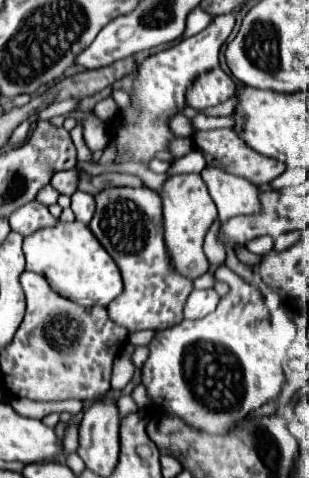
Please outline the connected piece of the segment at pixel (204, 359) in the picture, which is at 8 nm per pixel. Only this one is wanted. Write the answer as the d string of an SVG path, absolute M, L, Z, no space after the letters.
M249 281L247 285L237 283L235 287L229 287L229 293L219 299L217 309L207 317L197 321L181 321L179 325L173 325L165 331L157 331L157 335L149 343L149 357L143 365L141 379L149 395L145 393L143 385L137 385L131 393L139 411L149 409L151 397L153 405L157 409L163 409L163 413L179 415L191 427L219 435L245 415L265 405L269 399L277 397L281 393L285 377L281 365L271 353L271 323L261 291Z

